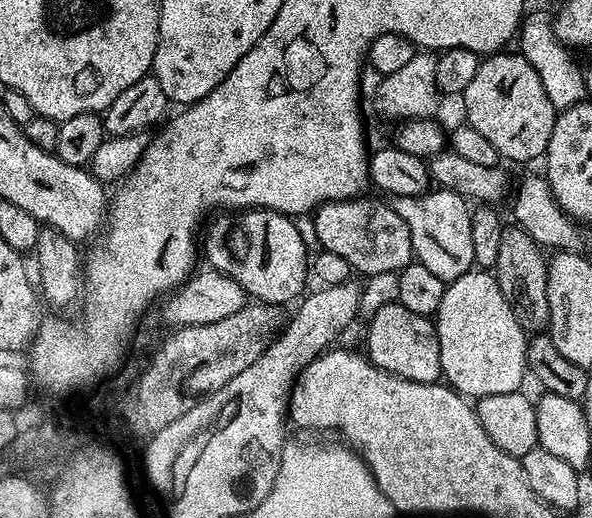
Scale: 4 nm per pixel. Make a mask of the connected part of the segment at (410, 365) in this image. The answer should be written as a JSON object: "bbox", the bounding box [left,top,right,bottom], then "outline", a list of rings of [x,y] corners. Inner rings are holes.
{"bbox":[366,301,443,383],"outline":[[[398,301],[389,303],[381,307],[377,312],[370,314],[367,325],[367,349],[366,356],[371,358],[375,365],[385,371],[389,371],[398,377],[404,377],[417,383],[436,383],[443,377],[443,368],[441,367],[441,347],[437,339],[437,331],[432,318],[425,315],[417,315],[409,307],[399,304]]]}

